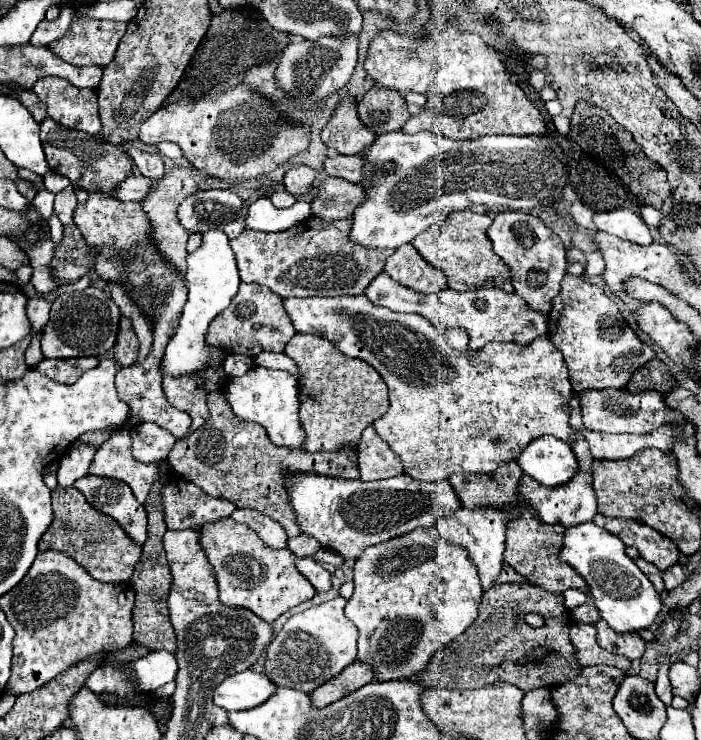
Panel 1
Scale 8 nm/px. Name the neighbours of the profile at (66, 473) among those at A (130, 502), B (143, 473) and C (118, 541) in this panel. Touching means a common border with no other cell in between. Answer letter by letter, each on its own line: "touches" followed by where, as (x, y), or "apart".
A: touches (79, 479)
B: touches (92, 460)
C: touches (64, 487)

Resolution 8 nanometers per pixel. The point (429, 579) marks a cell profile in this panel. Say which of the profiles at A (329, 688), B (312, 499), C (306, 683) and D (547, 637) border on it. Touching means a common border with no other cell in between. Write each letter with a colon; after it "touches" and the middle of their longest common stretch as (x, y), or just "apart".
A: touches (369, 666)
B: touches (394, 537)
C: touches (354, 625)
D: touches (451, 639)

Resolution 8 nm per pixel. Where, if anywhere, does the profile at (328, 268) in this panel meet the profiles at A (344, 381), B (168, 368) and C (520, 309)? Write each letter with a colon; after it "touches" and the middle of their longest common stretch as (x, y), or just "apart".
A: apart
B: touches (235, 260)
C: touches (371, 281)

